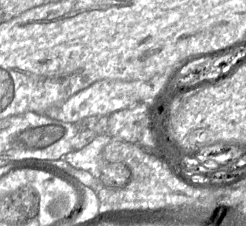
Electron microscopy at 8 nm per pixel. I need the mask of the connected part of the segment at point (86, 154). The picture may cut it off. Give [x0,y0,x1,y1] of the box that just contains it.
[64,133,112,178]

